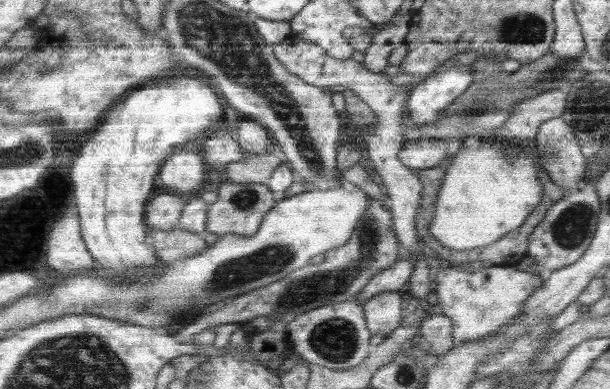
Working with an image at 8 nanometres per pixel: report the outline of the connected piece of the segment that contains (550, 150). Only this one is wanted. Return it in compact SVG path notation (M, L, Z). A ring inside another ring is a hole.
M561 117L552 118L541 126L536 141L540 146L537 152L542 157L542 165L552 180L566 190L577 190L586 180L584 177L586 158L580 152L581 147L572 128Z

